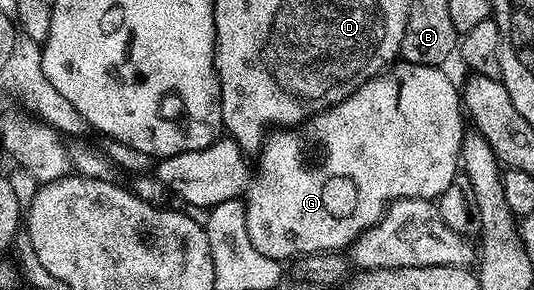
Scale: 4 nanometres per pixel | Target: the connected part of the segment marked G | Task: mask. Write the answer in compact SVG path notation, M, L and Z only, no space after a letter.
M403 61L389 66L381 71L379 75L375 75L370 81L366 81L366 85L362 85L350 98L344 99L336 104L335 107L327 108L291 129L273 130L265 138L264 146L258 152L260 169L252 177L250 177L249 167L244 163L244 159L246 159L245 152L230 137L222 137L204 150L165 156L155 164L154 174L171 194L177 194L182 200L194 207L211 209L214 205L221 204L222 201L243 197L247 209L246 229L250 236L250 241L253 242L254 249L257 249L258 253L261 253L264 257L270 257L271 260L280 262L292 261L299 256L313 255L319 251L343 252L352 246L352 242L361 233L368 227L375 225L383 217L385 207L389 203L393 203L395 199L435 200L454 181L454 177L458 174L458 168L461 166L460 146L466 134L466 116L462 110L461 92L458 90L457 84L456 87L452 84L452 79L446 72L447 70L438 67L414 65Z

